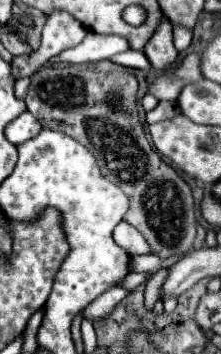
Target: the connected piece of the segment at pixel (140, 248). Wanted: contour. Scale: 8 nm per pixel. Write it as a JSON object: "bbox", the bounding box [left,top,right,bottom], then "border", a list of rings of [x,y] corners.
{"bbox":[113,221,151,255],"border":[[[121,221],[121,223],[115,227],[113,239],[115,239],[123,249],[127,249],[127,253],[131,253],[131,255],[149,255],[149,253],[151,253],[151,247],[149,247],[147,241],[143,239],[143,235],[141,235],[133,225],[129,225],[127,221]]]}

